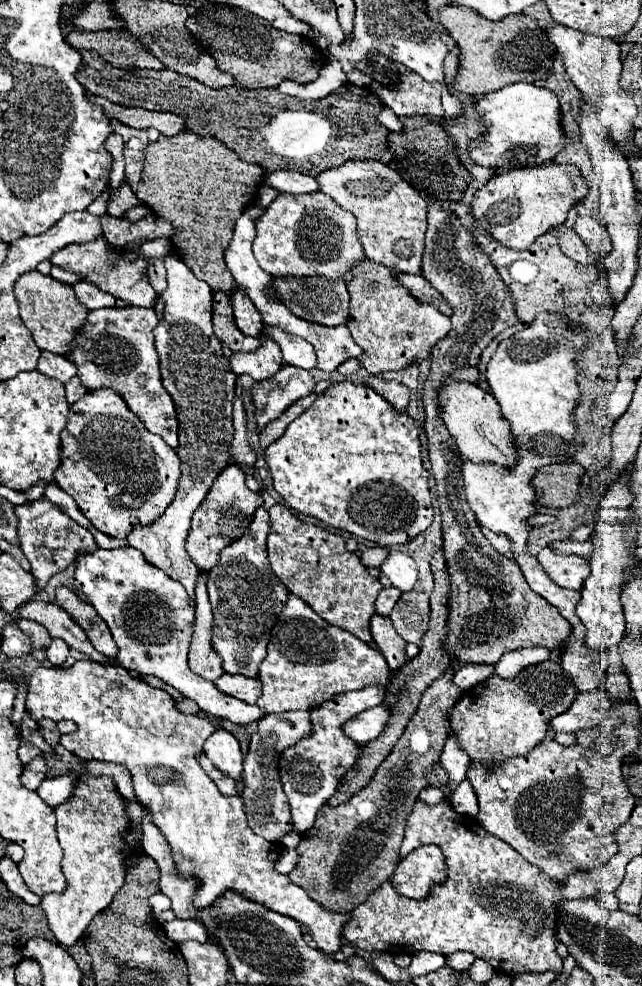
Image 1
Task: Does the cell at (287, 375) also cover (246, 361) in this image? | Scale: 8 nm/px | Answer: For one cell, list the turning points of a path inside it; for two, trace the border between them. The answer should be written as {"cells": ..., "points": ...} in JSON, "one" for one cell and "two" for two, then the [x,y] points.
{"cells":"two","points":[[256,382],[272,378],[272,376],[276,374],[276,372],[280,370],[280,368],[283,366],[283,363]]}

